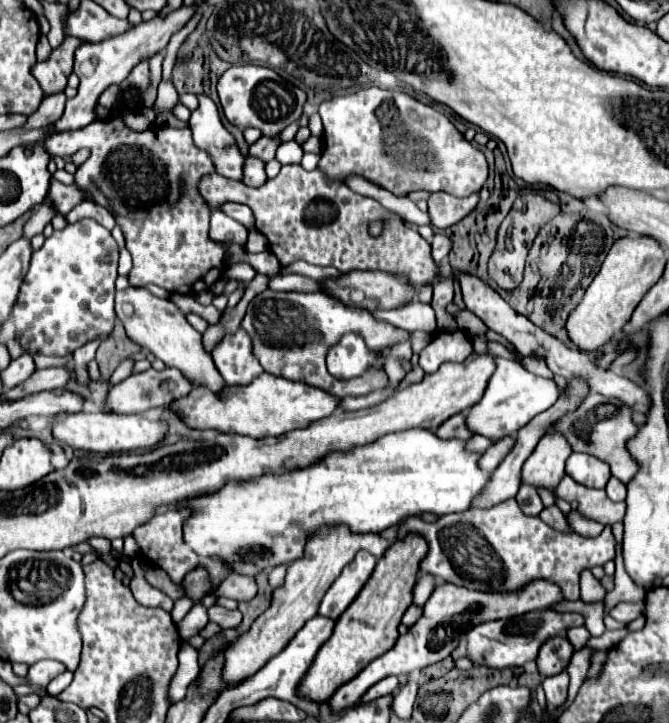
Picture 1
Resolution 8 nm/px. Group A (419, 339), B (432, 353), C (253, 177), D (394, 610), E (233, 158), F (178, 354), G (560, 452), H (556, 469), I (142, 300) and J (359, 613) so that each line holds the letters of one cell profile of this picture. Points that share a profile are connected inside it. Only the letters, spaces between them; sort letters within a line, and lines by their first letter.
A
B
C
D J
E
F I
G H

